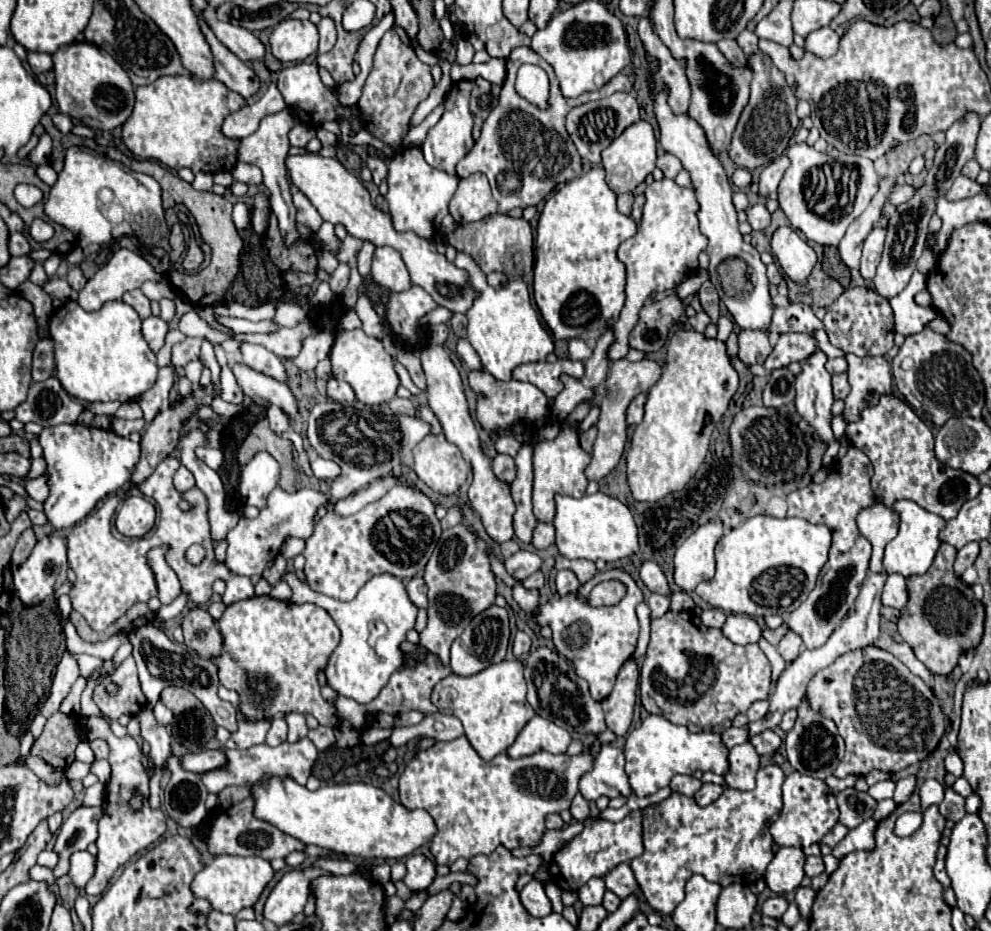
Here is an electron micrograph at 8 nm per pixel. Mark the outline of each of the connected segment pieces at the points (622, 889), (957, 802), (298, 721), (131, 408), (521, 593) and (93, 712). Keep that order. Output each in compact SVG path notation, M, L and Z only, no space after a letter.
M621 863L621 865L617 865L615 869L611 869L607 873L605 875L605 885L607 885L609 891L613 891L621 899L625 899L627 895L639 891L637 879L635 879L635 875L633 875L633 871L627 863Z
M947 789L945 791L945 799L939 805L939 813L945 819L957 823L961 817L965 817L965 799L961 795L957 795L953 789Z
M287 713L285 721L289 725L289 737L287 737L289 743L295 743L295 741L299 741L299 739L303 739L307 735L309 729L307 729L305 717L301 713Z
M137 401L123 403L123 405L117 409L117 413L115 413L115 417L119 417L119 419L139 419L141 415L143 415L143 411L141 411L141 407L137 405Z
M515 585L513 587L513 599L521 605L523 611L533 615L537 611L537 605L539 605L539 591L525 589L523 585Z
M87 681L87 689L85 689L83 695L81 695L81 715L83 715L83 717L105 717L105 715L97 709L97 705L93 703L91 695L93 695L93 683Z

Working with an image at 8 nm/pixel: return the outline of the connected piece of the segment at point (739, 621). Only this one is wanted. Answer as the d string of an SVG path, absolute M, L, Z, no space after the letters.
M727 615L727 621L725 625L721 627L721 633L737 643L737 645L747 645L747 643L757 643L759 637L761 637L761 629L759 625L747 617L747 615Z

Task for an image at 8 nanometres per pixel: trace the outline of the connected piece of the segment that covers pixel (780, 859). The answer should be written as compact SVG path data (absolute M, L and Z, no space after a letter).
M781 847L767 867L765 873L767 887L777 895L797 889L801 885L801 879L805 877L803 863L805 863L805 853L801 849Z

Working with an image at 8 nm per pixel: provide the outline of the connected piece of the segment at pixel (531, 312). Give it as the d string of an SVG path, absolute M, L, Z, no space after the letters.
M457 253L455 265L465 269L471 277L471 285L481 293L481 297L467 311L467 339L481 357L483 367L499 381L509 381L517 365L543 361L553 351L553 337L543 327L537 309L531 305L529 289L521 279L509 279L505 287L491 287L481 275L479 265L467 253Z

